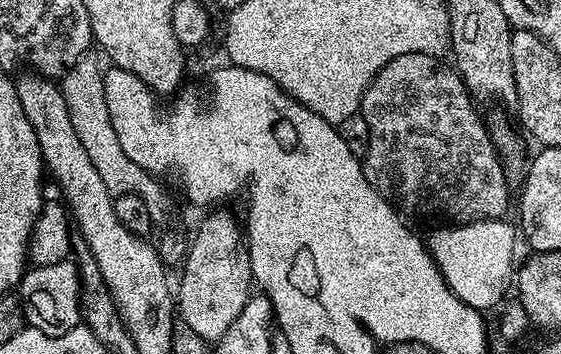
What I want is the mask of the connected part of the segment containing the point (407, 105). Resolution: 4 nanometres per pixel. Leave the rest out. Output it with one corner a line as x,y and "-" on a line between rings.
401,54
401,58
393,58
373,78
373,82
365,90
363,95
363,106
361,114
365,122
369,122
369,150
361,157
363,173
365,178
382,196
390,198
404,213
407,212
440,212
444,221
467,224
474,220
498,220
506,217
507,212
507,191
509,185
507,176
503,172
503,166
499,159
499,153
495,150
495,143
491,141
491,134
485,120
475,113
476,105
473,97
463,84
463,78
455,71
450,63
442,64
444,61
438,56
429,54

